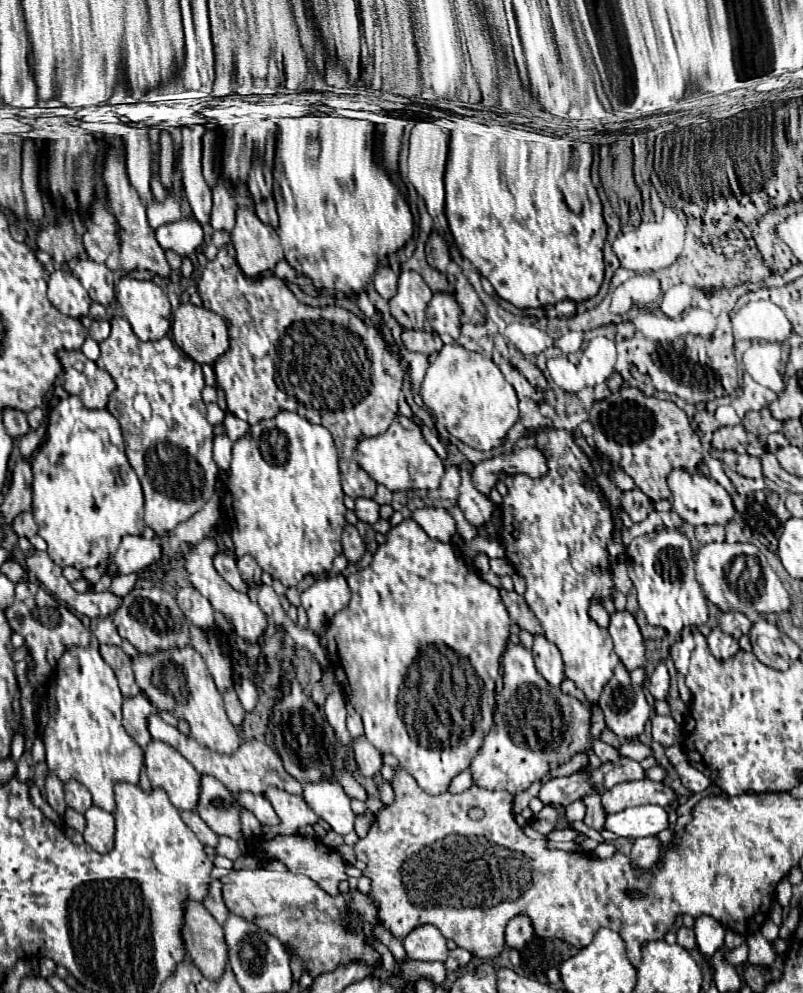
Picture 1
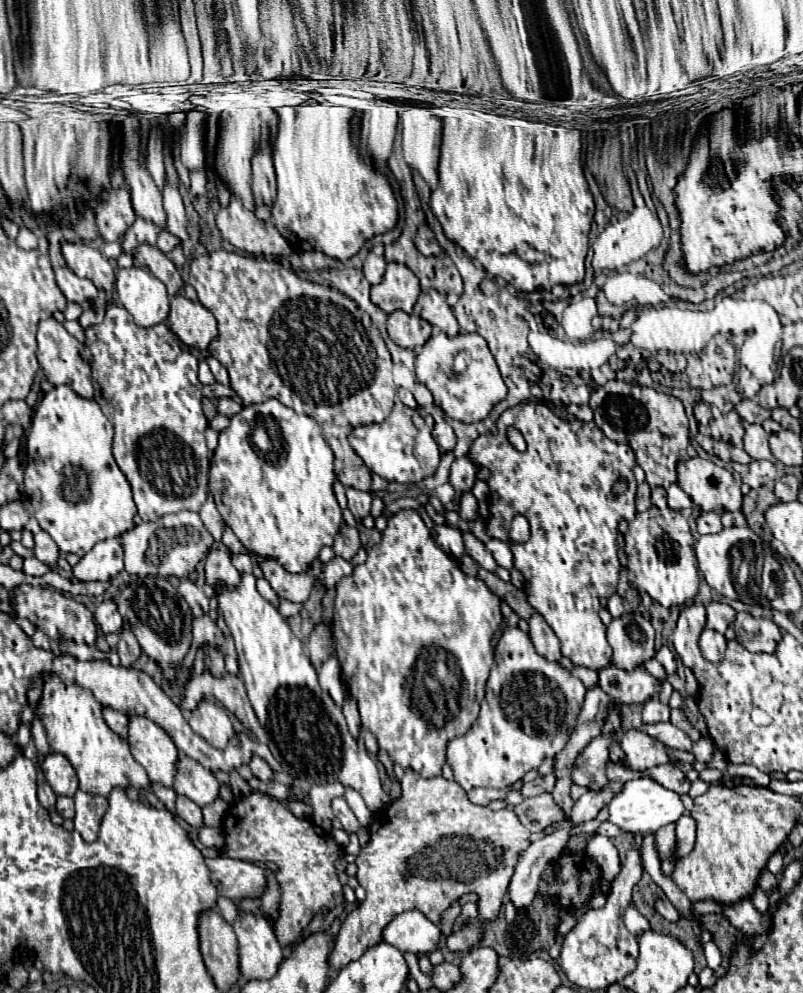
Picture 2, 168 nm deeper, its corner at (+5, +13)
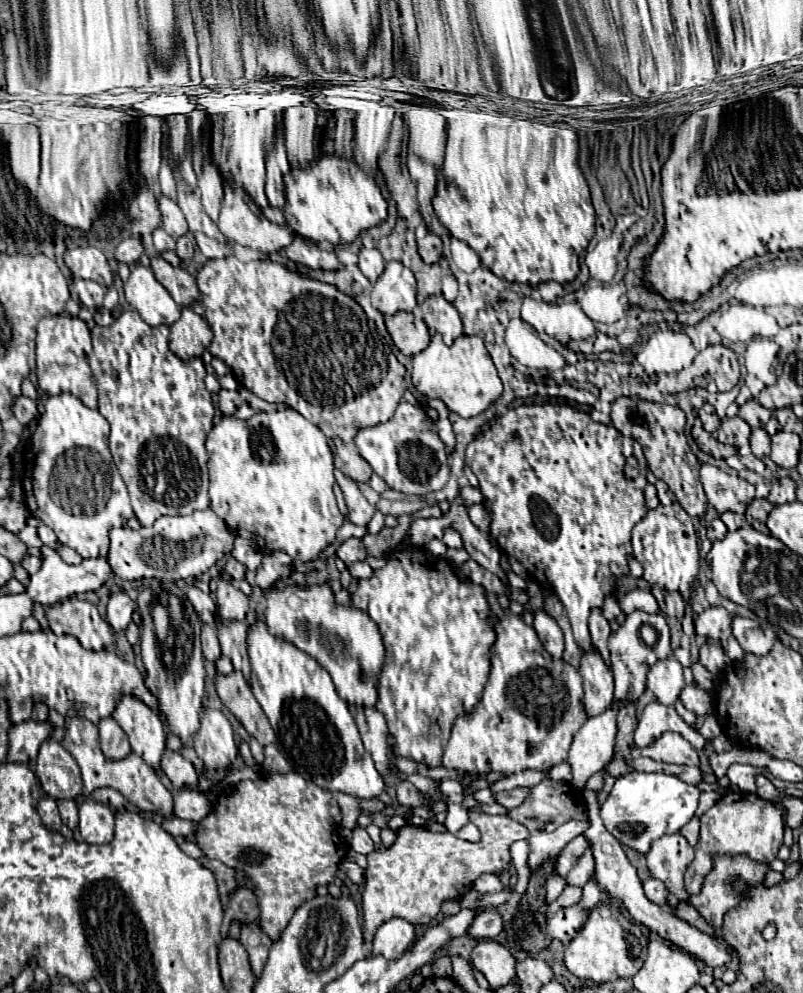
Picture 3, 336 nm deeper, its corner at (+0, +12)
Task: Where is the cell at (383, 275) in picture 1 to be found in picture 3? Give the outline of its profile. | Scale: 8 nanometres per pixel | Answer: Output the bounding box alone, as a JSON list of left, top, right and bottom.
[357,248,385,284]

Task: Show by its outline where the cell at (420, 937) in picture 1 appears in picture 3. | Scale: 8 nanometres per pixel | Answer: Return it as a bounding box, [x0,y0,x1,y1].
[373,918,415,960]

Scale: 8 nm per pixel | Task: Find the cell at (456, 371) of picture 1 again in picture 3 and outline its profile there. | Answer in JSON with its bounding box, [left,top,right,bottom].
[413,334,503,418]

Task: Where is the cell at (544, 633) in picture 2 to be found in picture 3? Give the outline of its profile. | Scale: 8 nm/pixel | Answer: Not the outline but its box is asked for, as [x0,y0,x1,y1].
[533,610,565,660]

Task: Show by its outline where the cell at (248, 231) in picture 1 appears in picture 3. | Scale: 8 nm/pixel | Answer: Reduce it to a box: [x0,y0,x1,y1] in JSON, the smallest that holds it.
[217,182,293,254]

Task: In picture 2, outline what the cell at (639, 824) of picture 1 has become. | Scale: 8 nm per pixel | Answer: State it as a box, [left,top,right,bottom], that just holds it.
[608,779,684,833]

